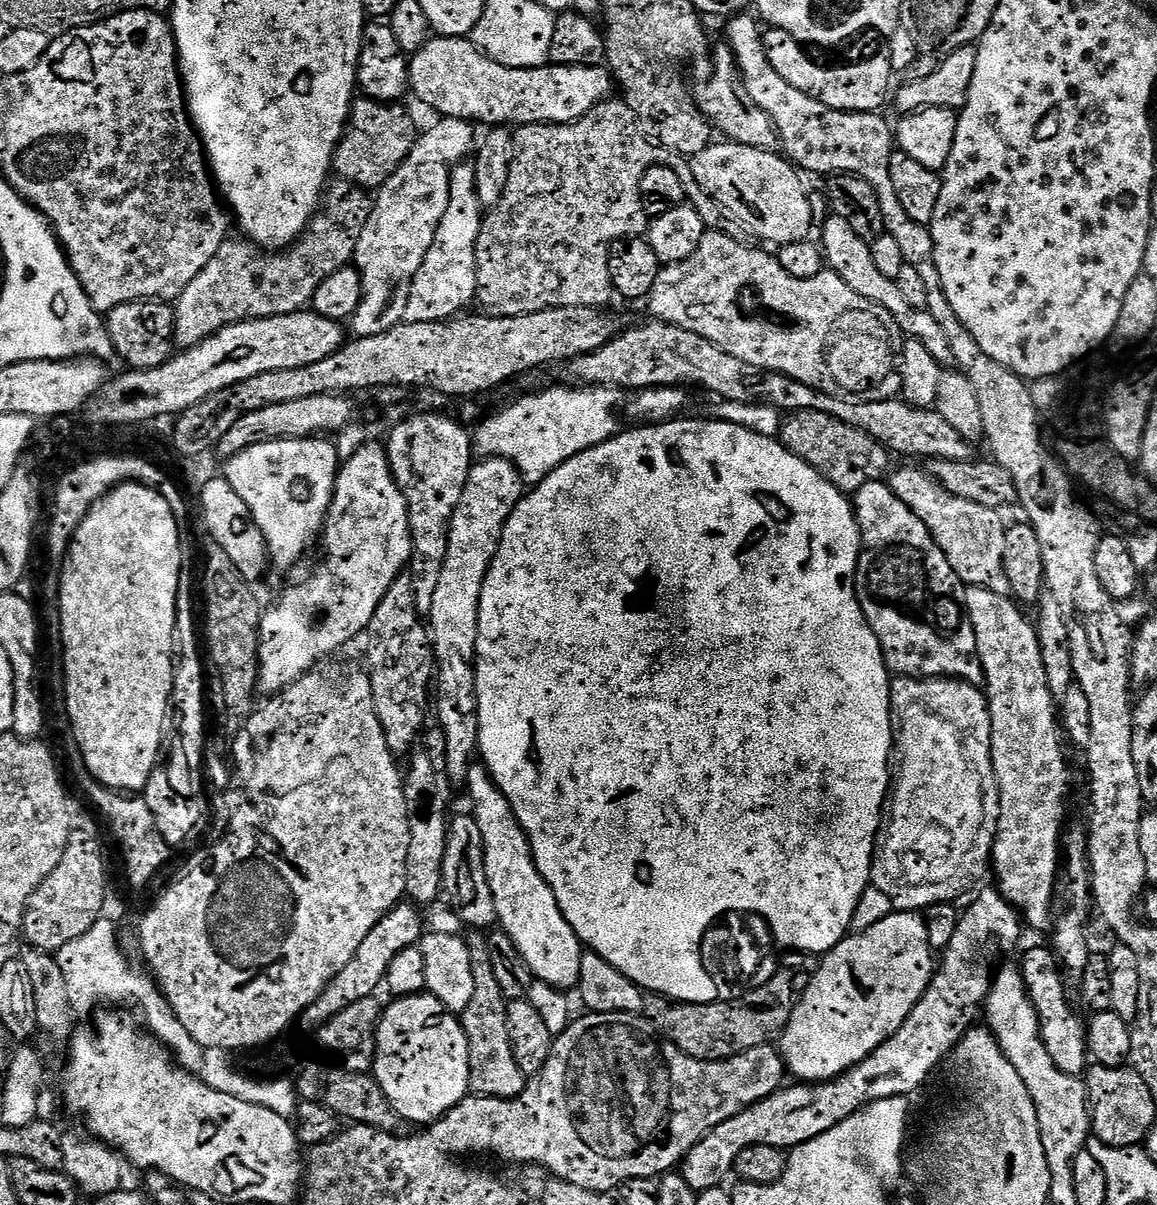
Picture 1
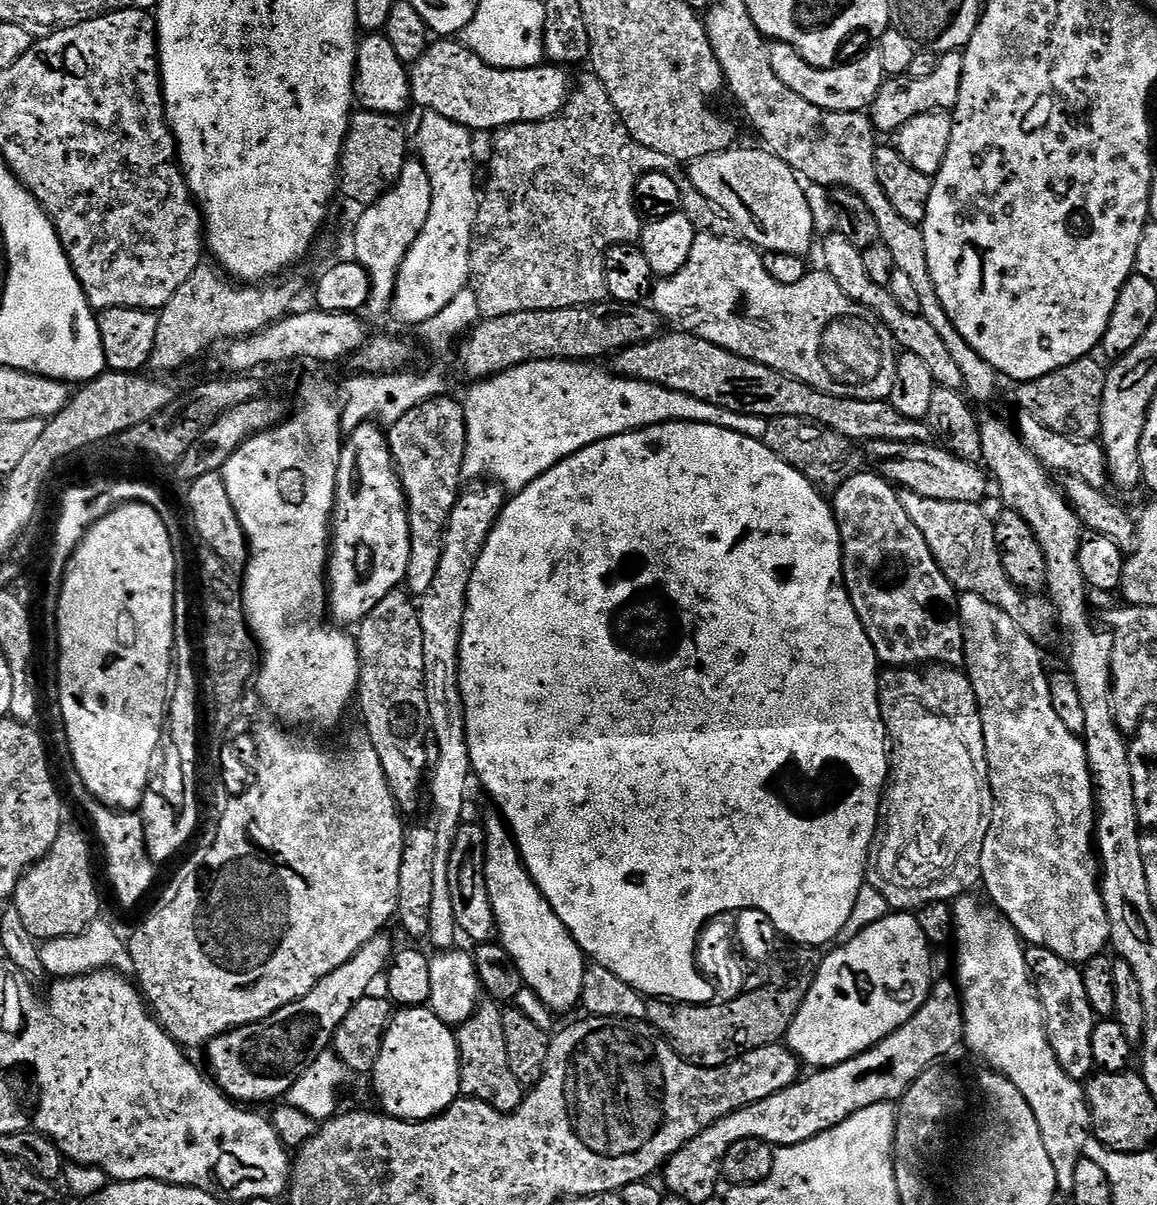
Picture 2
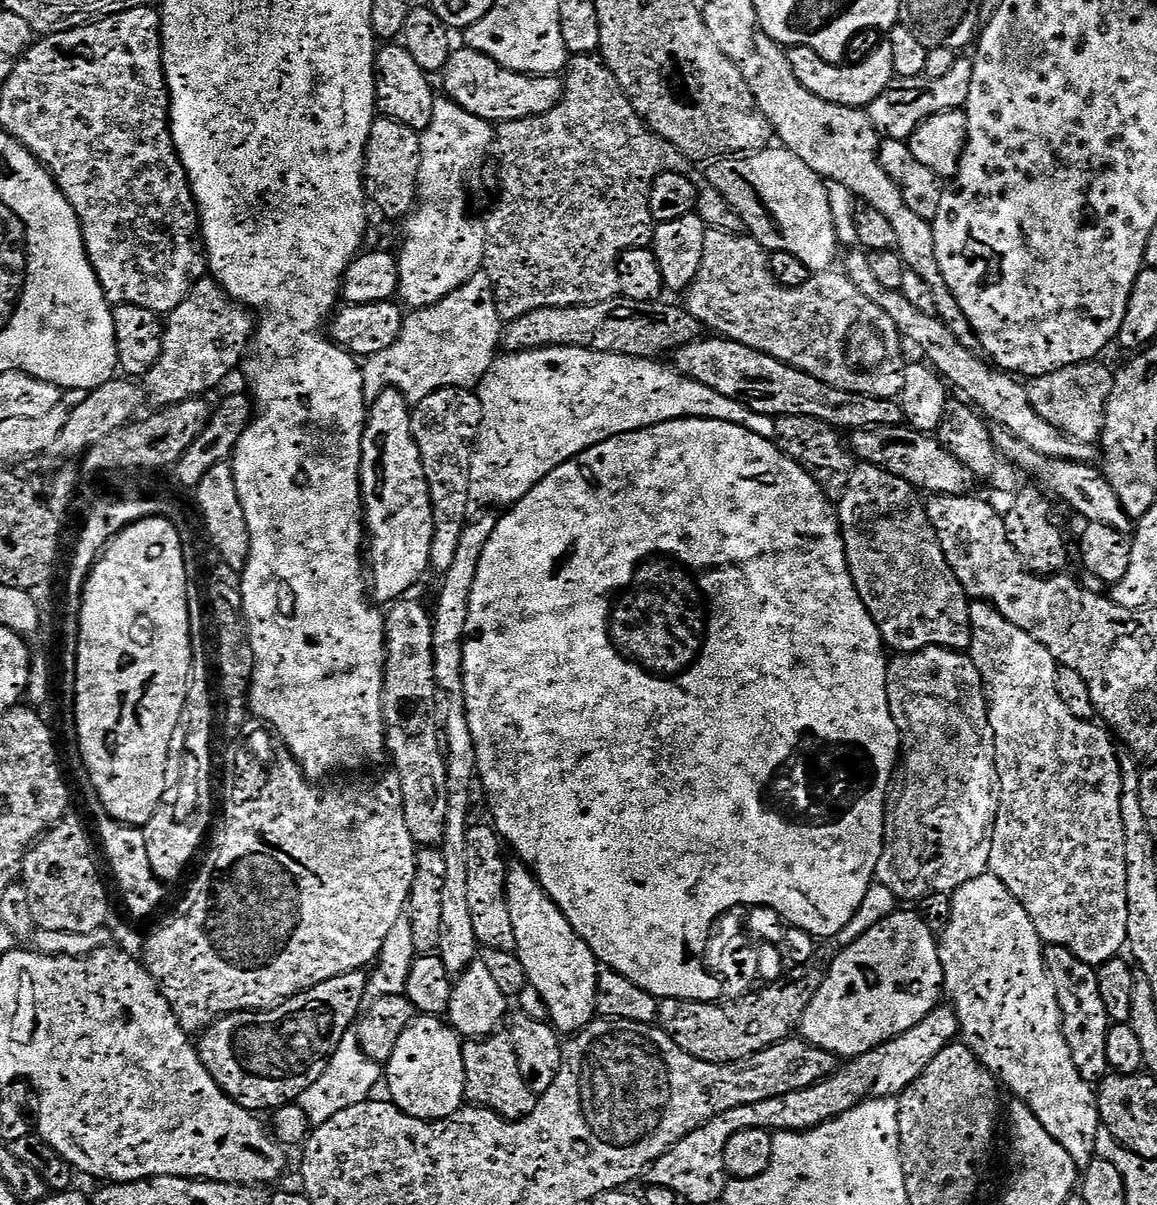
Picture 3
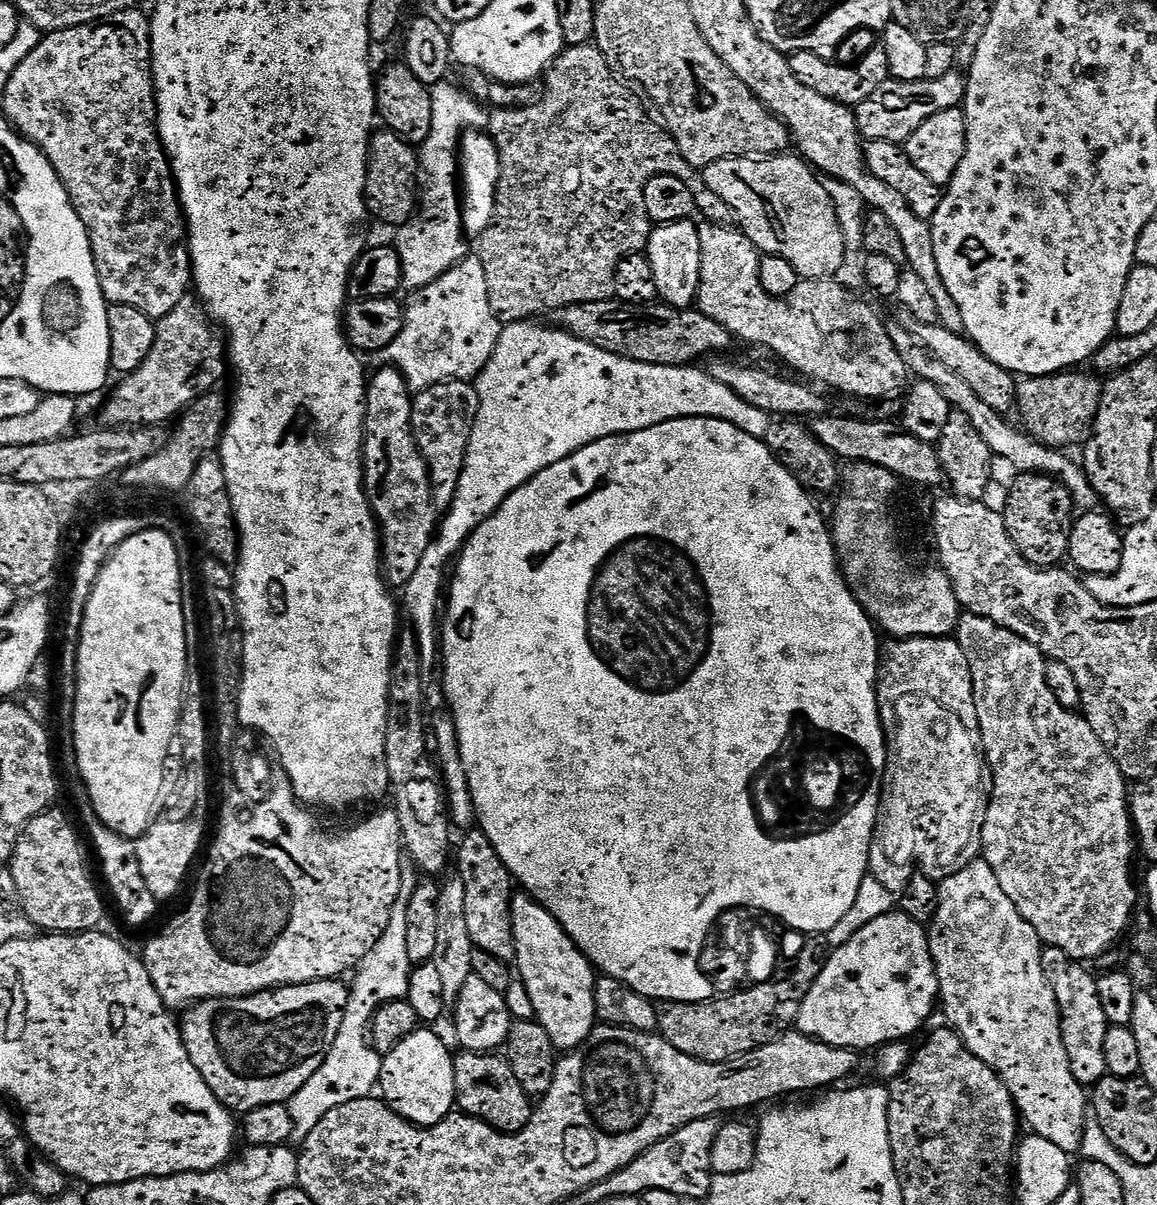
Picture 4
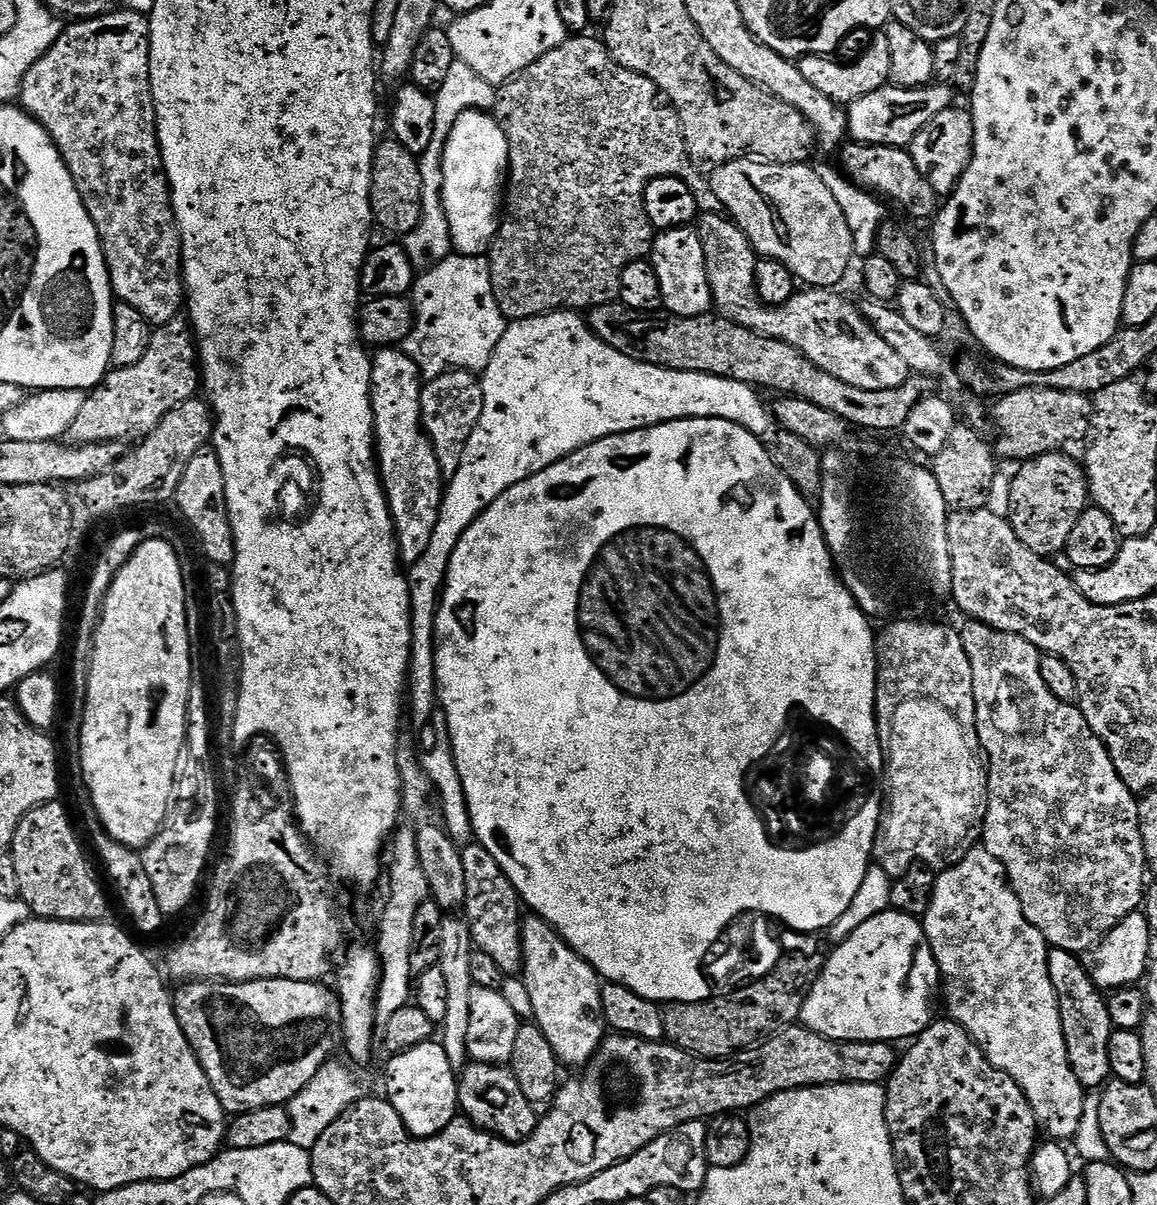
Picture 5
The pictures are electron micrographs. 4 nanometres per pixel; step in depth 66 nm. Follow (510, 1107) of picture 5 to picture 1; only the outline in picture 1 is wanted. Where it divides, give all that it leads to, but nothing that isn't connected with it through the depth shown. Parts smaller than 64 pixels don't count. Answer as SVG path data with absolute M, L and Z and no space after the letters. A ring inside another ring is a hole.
M472 934L467 937L472 969L474 970L474 998L470 998L470 1006L459 1017L460 1025L468 1039L470 1054L469 1089L477 1096L489 1096L499 1100L513 1100L520 1096L529 1082L529 1077L518 1070L518 1062L514 1062L514 1050L510 1046L510 1030L506 1022L507 998L502 994L502 986L498 986L498 978L494 978L494 969L490 967L490 950L488 936Z

